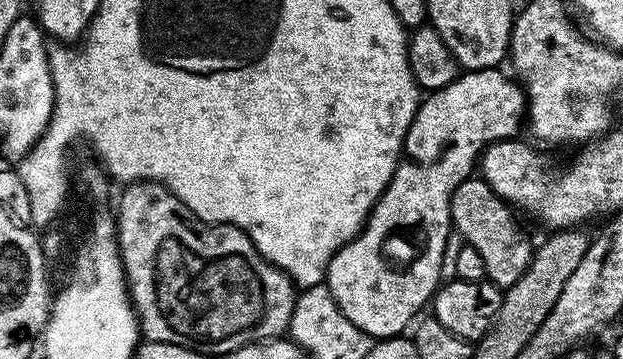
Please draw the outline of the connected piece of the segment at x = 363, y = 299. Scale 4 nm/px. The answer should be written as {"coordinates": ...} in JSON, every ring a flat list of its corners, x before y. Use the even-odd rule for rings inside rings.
{"coordinates":[[494,67,483,68,477,72,471,70,465,71,463,74,457,76,454,82,450,82,450,86,442,86,442,90,427,93,427,95,421,99,420,108,416,111,414,122,410,126,410,130,404,139,404,150,400,157,400,162,397,164,394,174,386,186,386,190,381,194,379,200,376,201,375,206,372,207,372,212,369,214,368,220,364,223,360,233,346,246,342,246,338,249,332,261,328,264,326,283,330,290,330,294,333,296,334,302,341,308,341,313,348,318,358,330,364,331,368,336,373,338,399,337,401,333,403,333,400,331,402,331,408,323,411,325,413,321,421,315,419,312,422,311,423,308,425,311,426,305,431,301,432,297,435,296,436,289,439,288,442,283,439,271,442,267,442,256,446,245,447,234,453,231,450,202,452,201,454,190,463,180,469,179,469,177,473,175,480,158,480,153,483,152,485,148,489,148,495,140,513,139,513,137,519,133,516,131,522,128,522,121,526,116,526,97,524,95,524,90,507,71,505,71,506,73,500,71,504,70,501,70,499,67]]}

